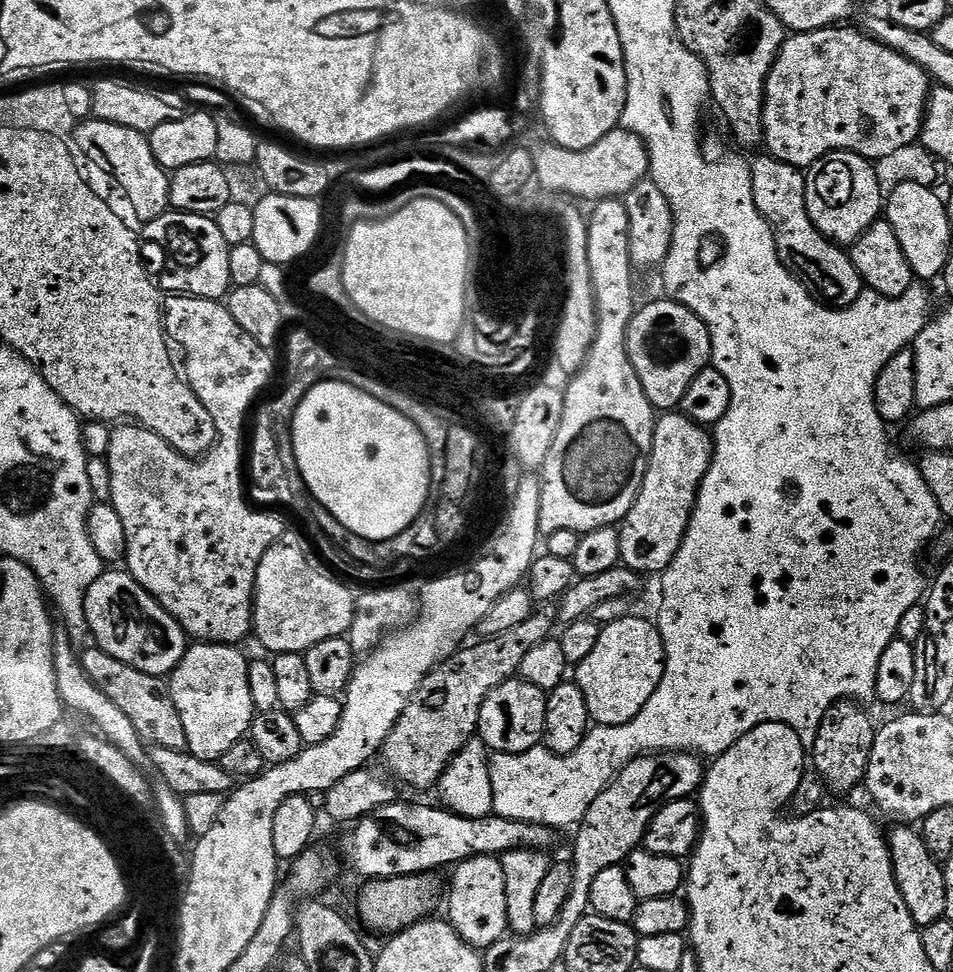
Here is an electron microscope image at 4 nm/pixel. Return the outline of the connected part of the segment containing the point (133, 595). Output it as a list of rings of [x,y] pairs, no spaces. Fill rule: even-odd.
[[[105,570],[98,582],[90,586],[86,594],[86,618],[95,647],[146,674],[171,677],[190,647],[190,637],[183,626],[127,570]]]

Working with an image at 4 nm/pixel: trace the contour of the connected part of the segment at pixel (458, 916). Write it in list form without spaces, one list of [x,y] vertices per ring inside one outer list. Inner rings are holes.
[[[475,856],[455,865],[453,872],[450,894],[448,896],[447,893],[446,896],[446,904],[448,900],[446,918],[455,932],[468,945],[477,950],[487,950],[490,945],[499,943],[509,931],[508,915],[506,914],[506,878],[500,859],[494,856]]]

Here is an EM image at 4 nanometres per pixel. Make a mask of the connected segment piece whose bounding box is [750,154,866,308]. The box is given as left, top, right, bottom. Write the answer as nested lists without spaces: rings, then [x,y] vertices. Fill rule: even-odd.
[[[761,154],[750,164],[754,202],[772,227],[778,258],[821,304],[829,308],[848,308],[866,291],[851,255],[833,240],[827,240],[814,226],[806,206],[806,176],[803,171],[778,158]]]

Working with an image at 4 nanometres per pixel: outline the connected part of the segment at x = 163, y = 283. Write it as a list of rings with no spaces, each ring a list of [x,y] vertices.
[[[169,210],[150,222],[146,229],[168,255],[168,272],[159,277],[158,284],[165,293],[201,296],[207,300],[223,301],[232,288],[230,254],[226,238],[222,238],[215,219],[189,212]]]

